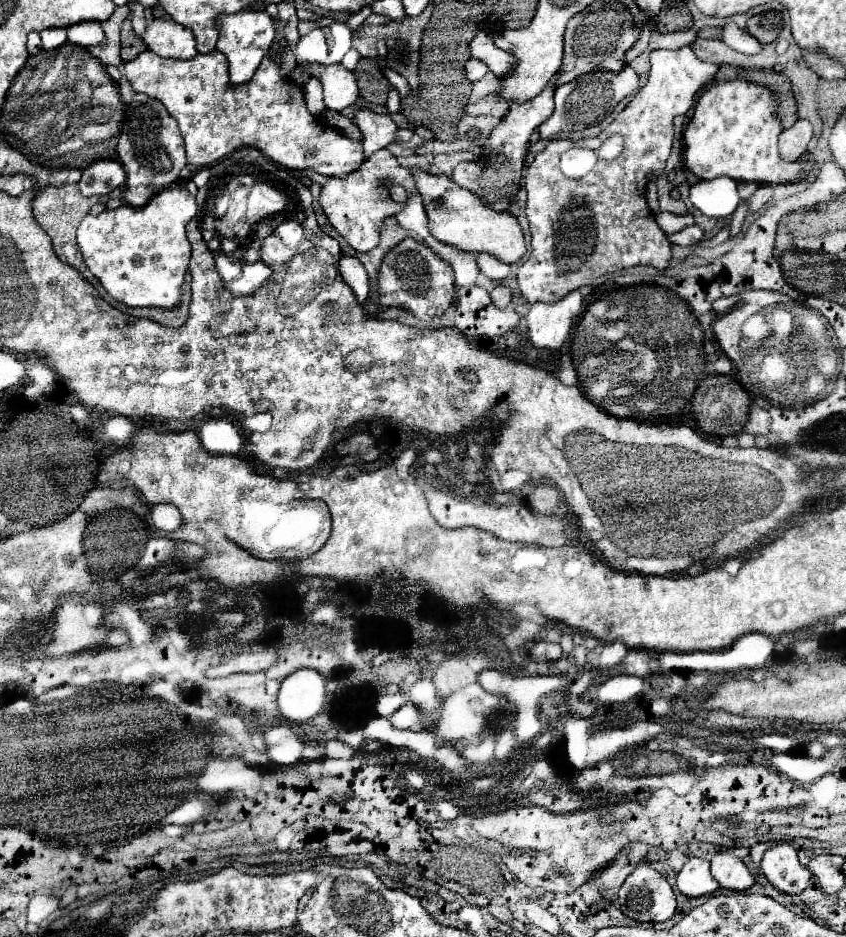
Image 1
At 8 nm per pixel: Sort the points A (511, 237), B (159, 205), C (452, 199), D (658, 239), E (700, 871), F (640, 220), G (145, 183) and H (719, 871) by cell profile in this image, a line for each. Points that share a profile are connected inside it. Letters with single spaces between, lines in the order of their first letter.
A C
B
D F
E
G
H

